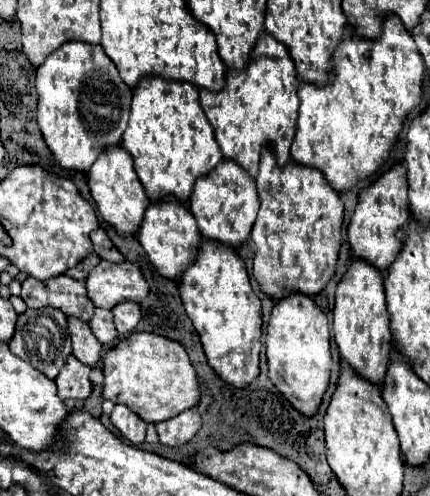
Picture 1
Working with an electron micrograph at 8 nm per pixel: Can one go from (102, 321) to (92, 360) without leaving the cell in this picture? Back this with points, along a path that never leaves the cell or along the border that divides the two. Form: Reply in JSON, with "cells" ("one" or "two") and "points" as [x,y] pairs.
{"cells":"two","points":[[89,322],[90,327],[94,332],[94,335],[104,345]]}

